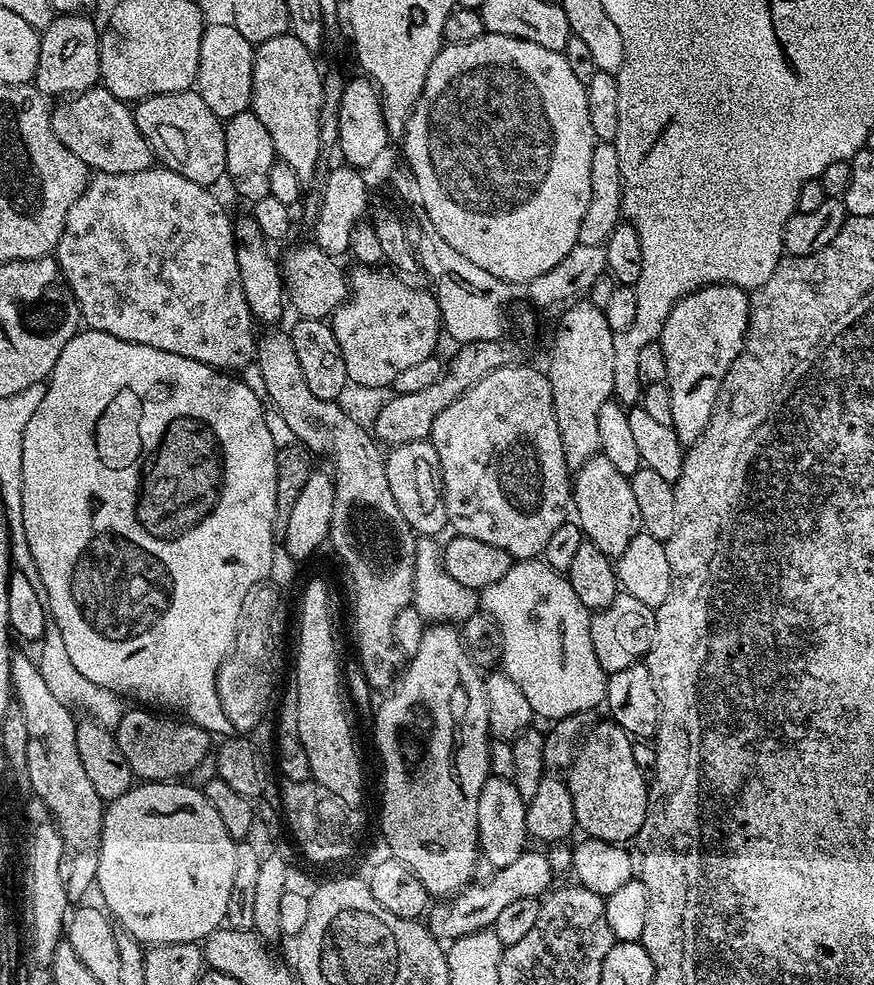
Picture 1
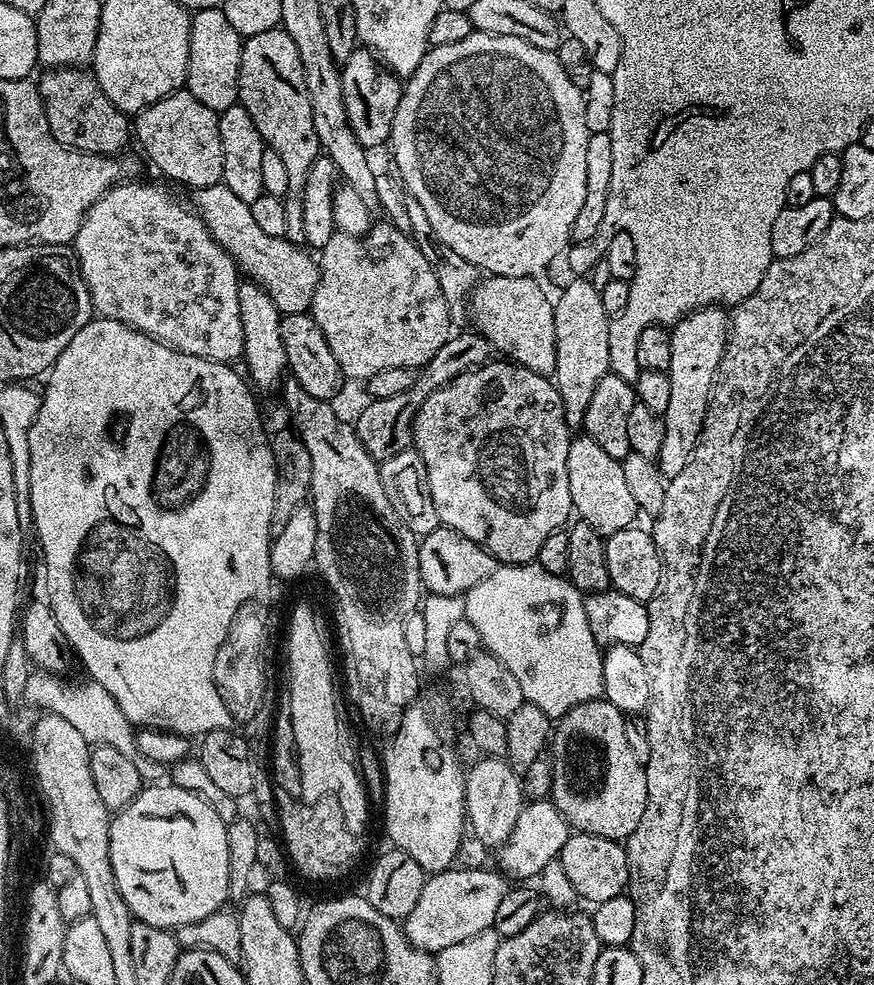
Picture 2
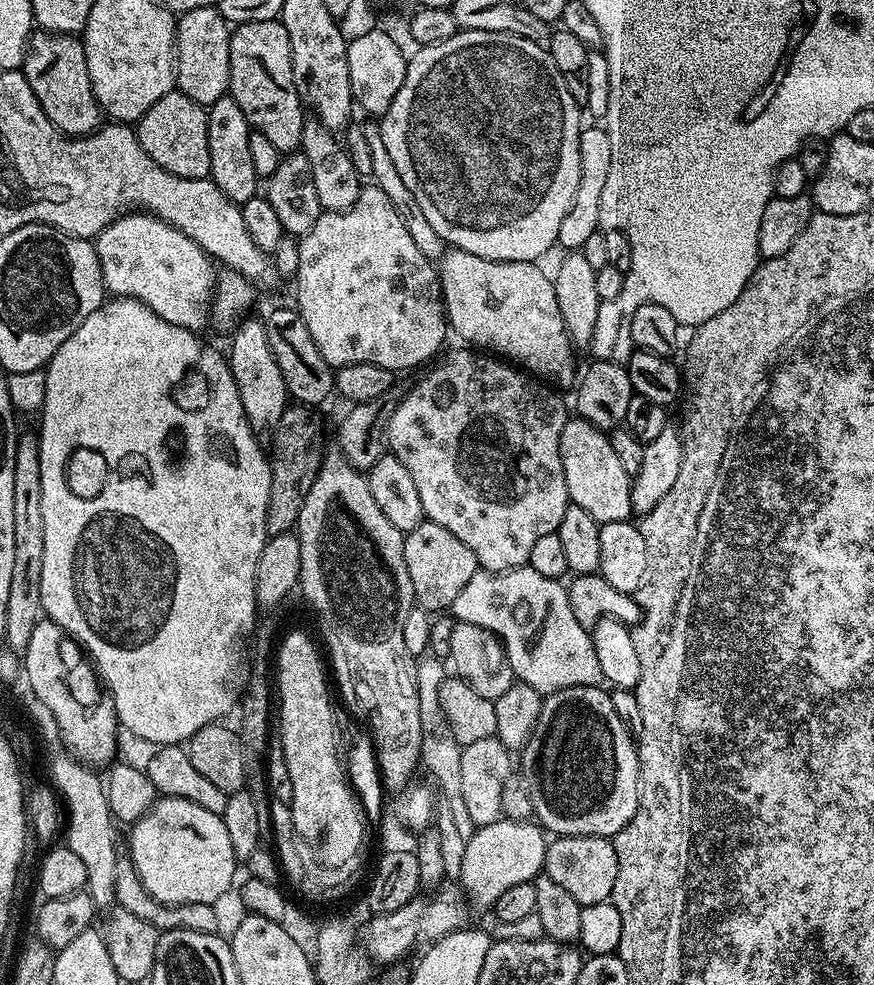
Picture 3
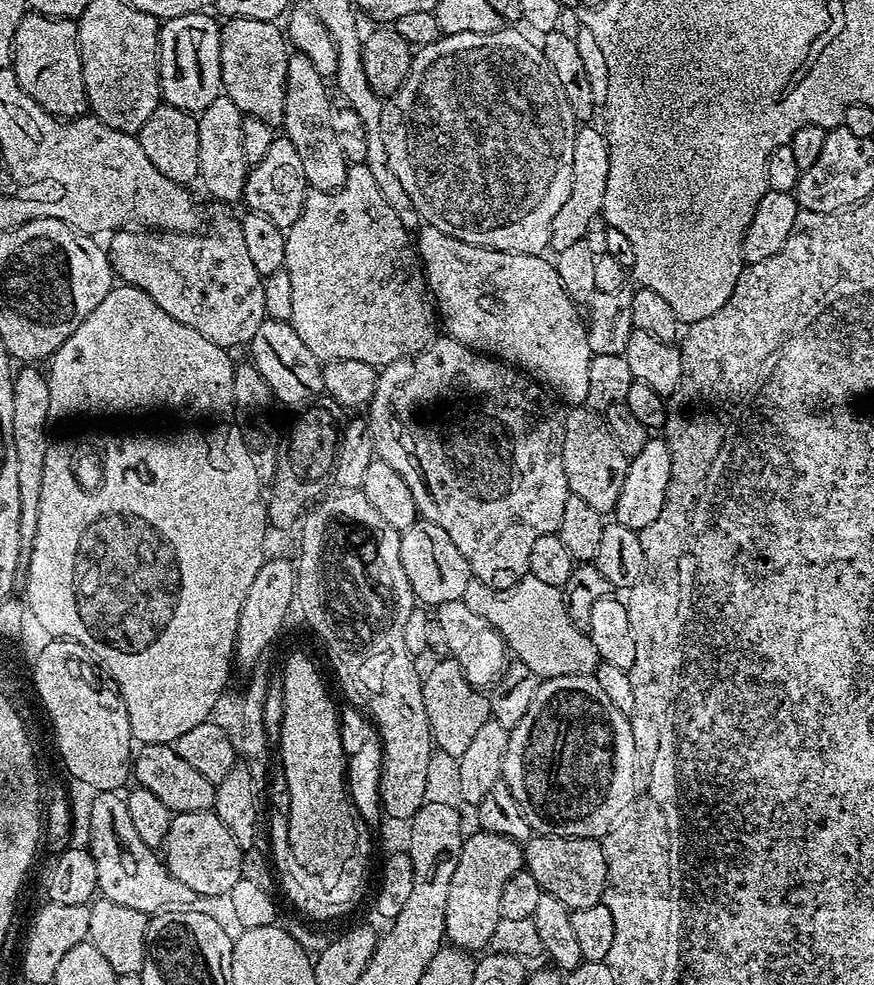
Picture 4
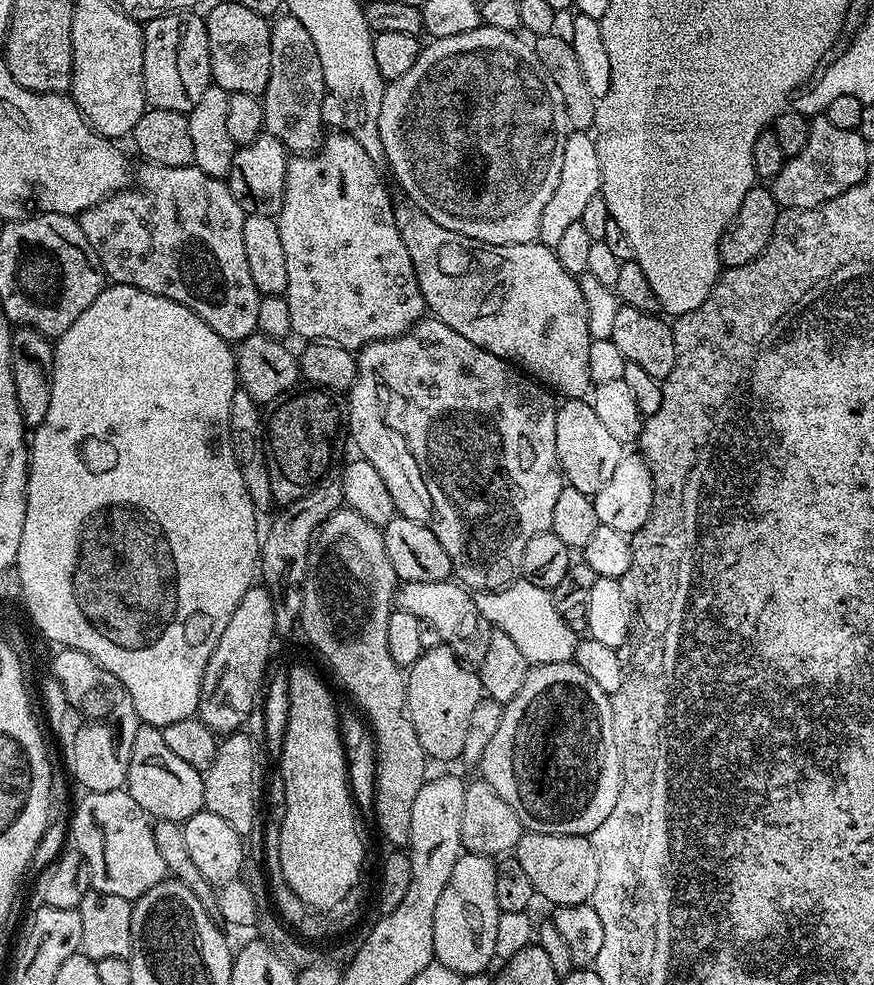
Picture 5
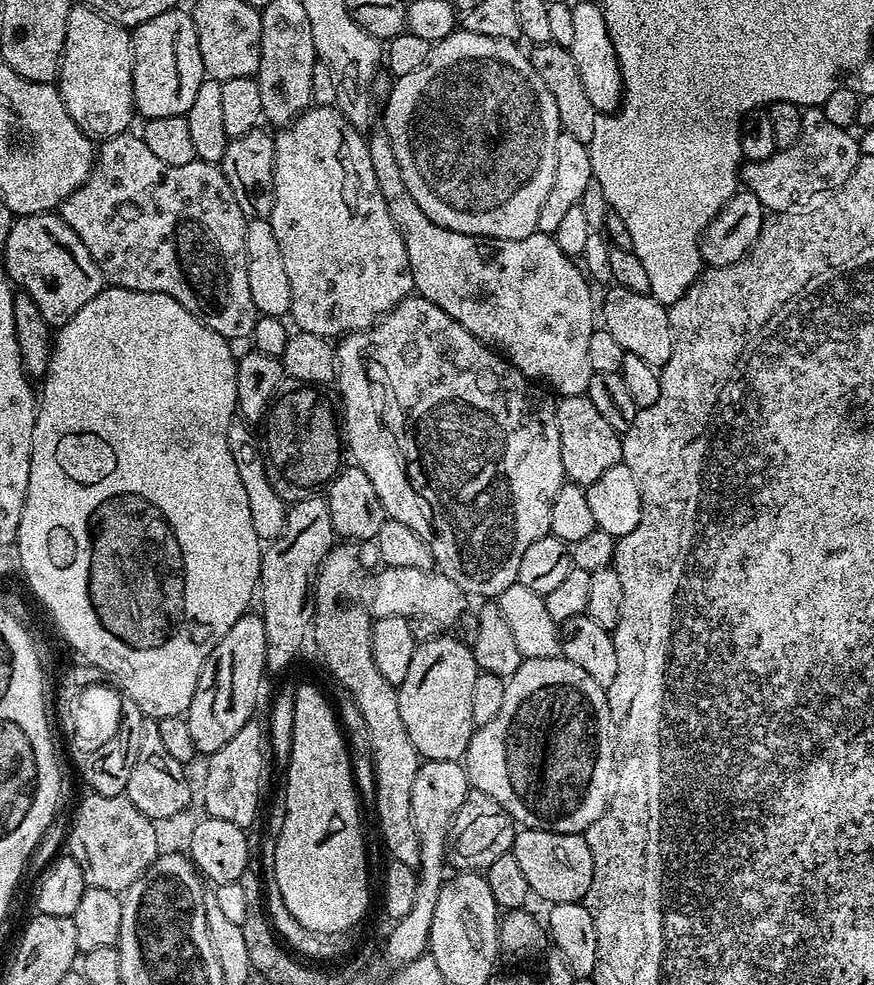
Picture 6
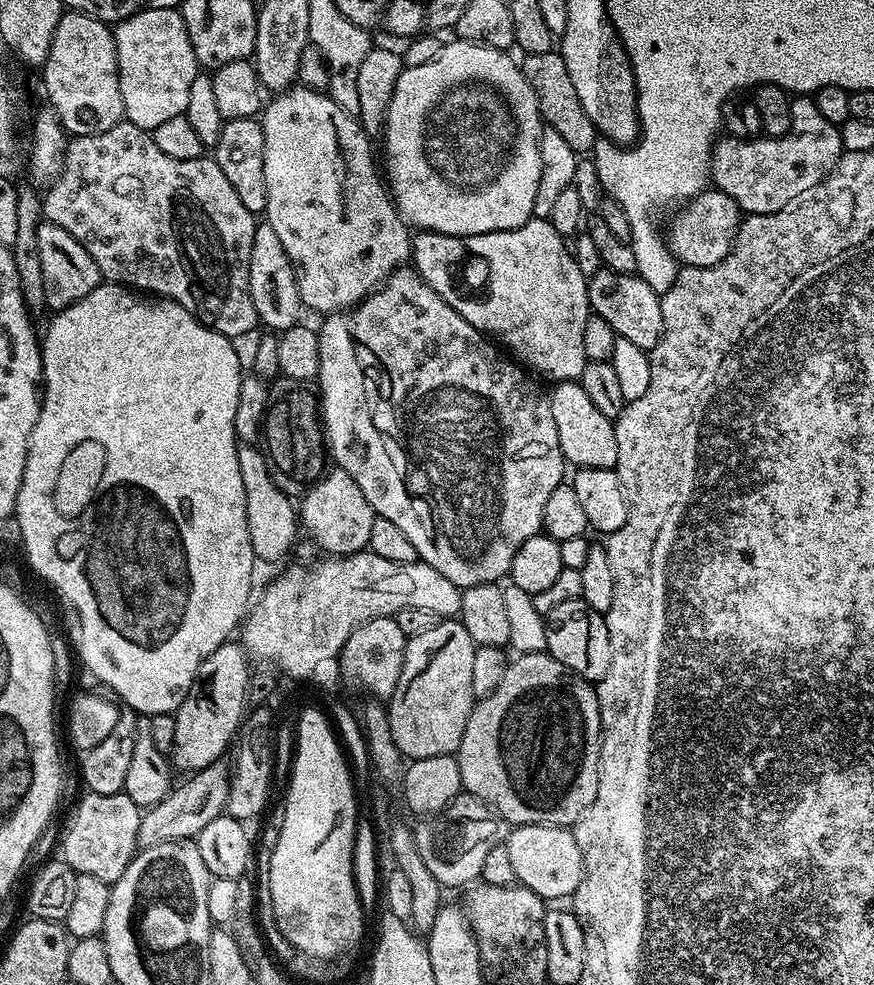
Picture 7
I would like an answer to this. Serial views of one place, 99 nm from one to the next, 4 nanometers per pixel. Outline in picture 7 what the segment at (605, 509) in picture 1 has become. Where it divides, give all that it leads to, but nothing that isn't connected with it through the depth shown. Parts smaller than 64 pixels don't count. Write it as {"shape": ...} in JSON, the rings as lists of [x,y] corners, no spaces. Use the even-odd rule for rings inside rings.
{"shape":[[[560,382],[550,392],[550,410],[554,414],[554,426],[558,426],[558,442],[565,461],[576,468],[615,469],[618,462],[616,425],[590,402],[586,390],[579,382]]]}

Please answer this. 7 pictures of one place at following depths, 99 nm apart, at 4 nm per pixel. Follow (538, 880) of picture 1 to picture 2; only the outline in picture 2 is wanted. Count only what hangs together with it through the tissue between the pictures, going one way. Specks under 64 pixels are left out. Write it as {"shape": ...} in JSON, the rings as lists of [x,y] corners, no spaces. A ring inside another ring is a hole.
{"shape":[[[450,867],[429,875],[422,886],[418,904],[402,921],[404,935],[414,947],[429,954],[446,950],[457,942],[466,942],[474,934],[492,927],[494,913],[508,889],[505,877],[499,871],[476,868]]]}

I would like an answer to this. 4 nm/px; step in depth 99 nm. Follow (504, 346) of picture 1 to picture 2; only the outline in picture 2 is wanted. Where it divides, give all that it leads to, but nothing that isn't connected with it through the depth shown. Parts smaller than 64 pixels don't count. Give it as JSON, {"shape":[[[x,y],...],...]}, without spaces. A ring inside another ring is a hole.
{"shape":[[[457,331],[449,335],[442,350],[438,350],[438,354],[434,354],[434,358],[430,358],[430,362],[419,369],[411,392],[394,394],[394,398],[371,399],[366,410],[358,416],[354,423],[358,438],[377,462],[390,458],[395,452],[407,452],[413,447],[410,429],[423,397],[434,394],[434,390],[449,384],[458,374],[467,372],[470,368],[479,368],[481,364],[489,363],[493,359],[492,344],[479,332],[467,331],[460,333]]]}

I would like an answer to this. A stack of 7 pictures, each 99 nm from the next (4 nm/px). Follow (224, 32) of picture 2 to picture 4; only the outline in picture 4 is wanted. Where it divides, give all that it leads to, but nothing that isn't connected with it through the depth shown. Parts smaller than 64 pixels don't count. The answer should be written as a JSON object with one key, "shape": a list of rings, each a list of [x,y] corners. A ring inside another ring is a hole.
{"shape":[[[207,11],[175,16],[160,24],[160,95],[163,103],[198,114],[222,95],[220,24]]]}

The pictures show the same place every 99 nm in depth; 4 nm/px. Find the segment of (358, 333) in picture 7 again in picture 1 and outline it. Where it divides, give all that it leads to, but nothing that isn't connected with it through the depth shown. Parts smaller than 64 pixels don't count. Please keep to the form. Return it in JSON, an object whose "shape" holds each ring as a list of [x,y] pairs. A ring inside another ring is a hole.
{"shape":[[[524,362],[511,364],[502,370],[494,370],[494,374],[486,374],[486,378],[482,378],[482,382],[470,386],[470,390],[466,390],[462,394],[462,398],[450,402],[450,406],[446,406],[446,410],[442,410],[442,414],[438,414],[438,418],[434,418],[430,437],[430,442],[438,454],[440,482],[451,531],[457,536],[478,538],[478,542],[490,542],[490,546],[498,546],[502,550],[506,550],[506,554],[510,554],[516,560],[531,560],[539,557],[544,551],[546,542],[550,542],[554,530],[558,530],[558,526],[566,523],[570,516],[573,485],[573,481],[570,479],[570,469],[562,450],[562,434],[558,434],[558,418],[554,418],[552,387],[547,375],[541,369],[539,372],[538,369],[527,368],[526,365],[527,363]]]}

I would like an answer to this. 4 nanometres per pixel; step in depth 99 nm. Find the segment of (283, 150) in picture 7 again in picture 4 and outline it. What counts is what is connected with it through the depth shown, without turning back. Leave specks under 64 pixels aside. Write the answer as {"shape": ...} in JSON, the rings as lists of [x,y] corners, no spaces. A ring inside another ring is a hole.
{"shape":[[[360,162],[356,165],[353,163],[340,188],[332,191],[312,190],[304,197],[302,214],[298,214],[296,221],[286,229],[284,268],[290,274],[290,295],[294,298],[294,314],[290,323],[294,326],[294,330],[298,330],[298,338],[302,338],[302,342],[306,342],[306,346],[310,346],[316,359],[321,362],[354,358],[358,362],[383,366],[389,364],[391,360],[400,360],[403,356],[412,356],[413,353],[422,351],[426,345],[432,343],[437,335],[438,316],[434,311],[434,301],[428,291],[428,279],[424,277],[424,269],[414,247],[409,225],[403,224],[398,218],[398,214],[388,205],[378,182],[374,182],[374,174],[370,174],[367,163]]]}

